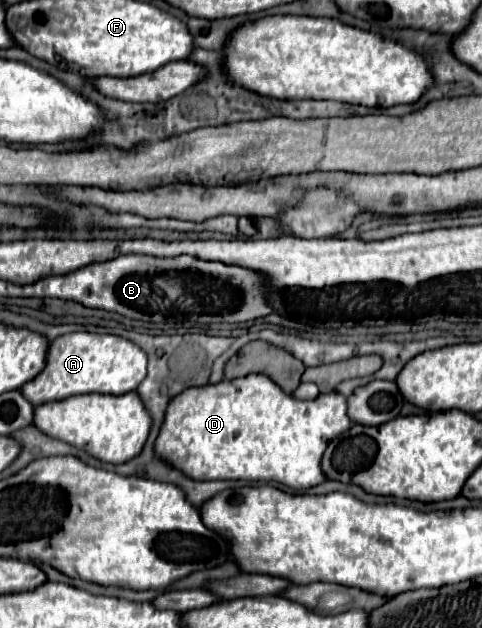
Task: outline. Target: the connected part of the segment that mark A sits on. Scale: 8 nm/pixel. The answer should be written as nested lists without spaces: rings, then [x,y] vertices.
[[[67,333],[51,341],[42,372],[19,391],[31,405],[43,405],[81,393],[123,395],[135,391],[135,385],[139,385],[145,375],[147,355],[135,343],[112,334]]]

